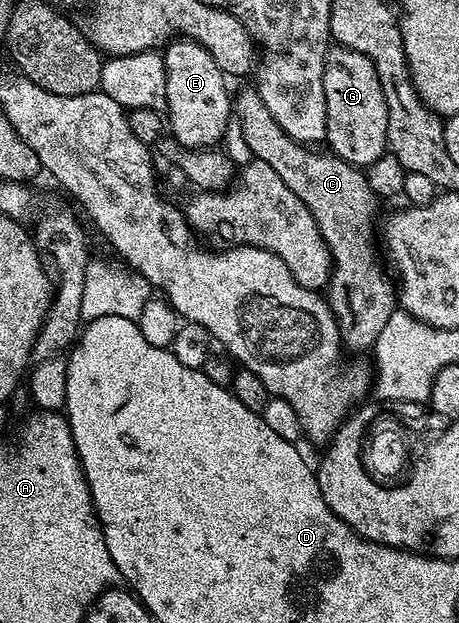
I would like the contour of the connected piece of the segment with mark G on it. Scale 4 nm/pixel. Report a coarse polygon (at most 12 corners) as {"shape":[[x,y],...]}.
{"shape":[[334,45],[325,57],[325,142],[367,168],[387,153],[375,64]]}

